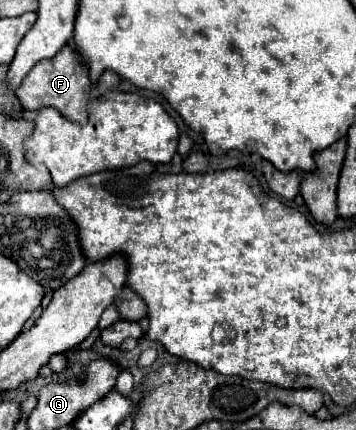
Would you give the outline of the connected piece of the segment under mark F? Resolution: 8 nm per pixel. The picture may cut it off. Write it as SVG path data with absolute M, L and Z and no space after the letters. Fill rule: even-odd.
M68 43L64 49L60 49L52 59L40 61L24 79L24 83L16 89L16 97L20 99L22 107L28 111L40 111L44 107L58 109L64 117L68 117L74 123L88 123L88 101L96 95L104 95L108 89L116 89L120 85L120 77L112 71L104 71L98 83L90 83L86 67L80 63L74 45Z

